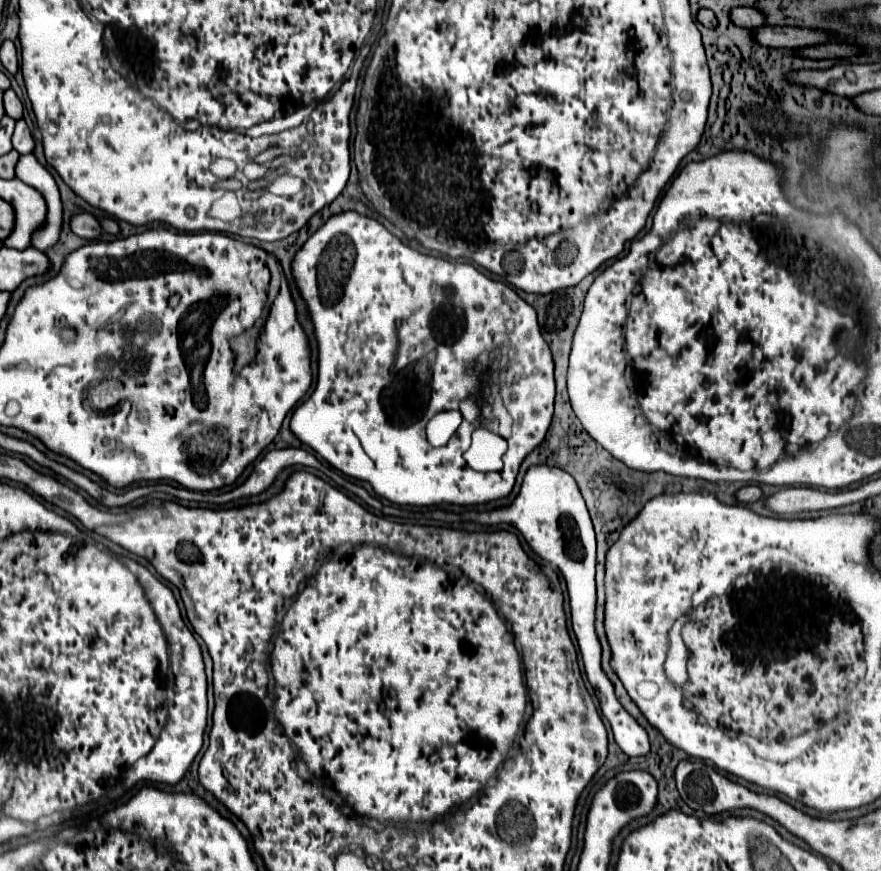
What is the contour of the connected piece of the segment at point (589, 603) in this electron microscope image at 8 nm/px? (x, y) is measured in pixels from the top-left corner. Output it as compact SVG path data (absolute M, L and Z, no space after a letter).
M538 465L528 469L522 489L512 505L496 509L490 512L478 512L466 510L460 513L453 513L443 509L430 509L430 519L449 524L456 522L475 522L481 525L498 526L502 523L513 525L522 533L530 549L546 563L552 563L560 569L560 573L566 579L568 595L570 595L570 609L572 609L572 629L576 633L582 661L586 667L586 675L590 685L596 689L596 697L600 701L600 709L604 717L610 721L612 733L620 749L630 755L646 755L650 751L650 739L646 729L620 705L614 685L610 683L608 675L602 669L602 645L594 627L596 621L596 537L594 527L586 509L586 503L580 495L580 489L572 475L558 467L546 467Z

